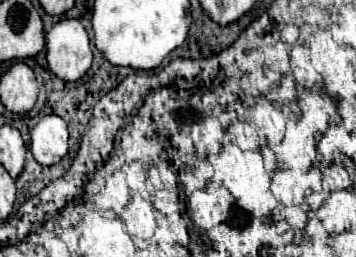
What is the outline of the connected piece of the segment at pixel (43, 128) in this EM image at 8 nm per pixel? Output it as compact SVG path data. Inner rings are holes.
M58 115L42 117L32 129L30 151L40 165L56 165L68 153L66 123Z

